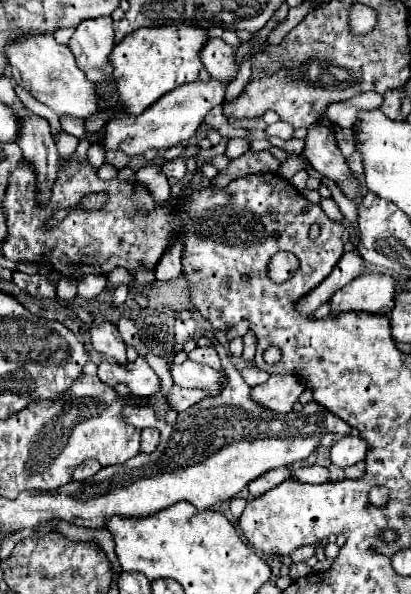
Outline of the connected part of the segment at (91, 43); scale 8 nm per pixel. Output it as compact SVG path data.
M101 16L81 22L69 40L77 66L91 82L105 88L113 86L113 66L109 60L115 48L113 36L111 16Z

